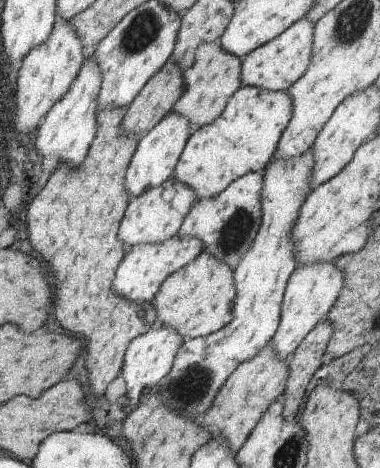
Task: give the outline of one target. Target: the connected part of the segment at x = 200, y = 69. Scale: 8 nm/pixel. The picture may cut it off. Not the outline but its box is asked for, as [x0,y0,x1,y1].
[175,39,243,131]

